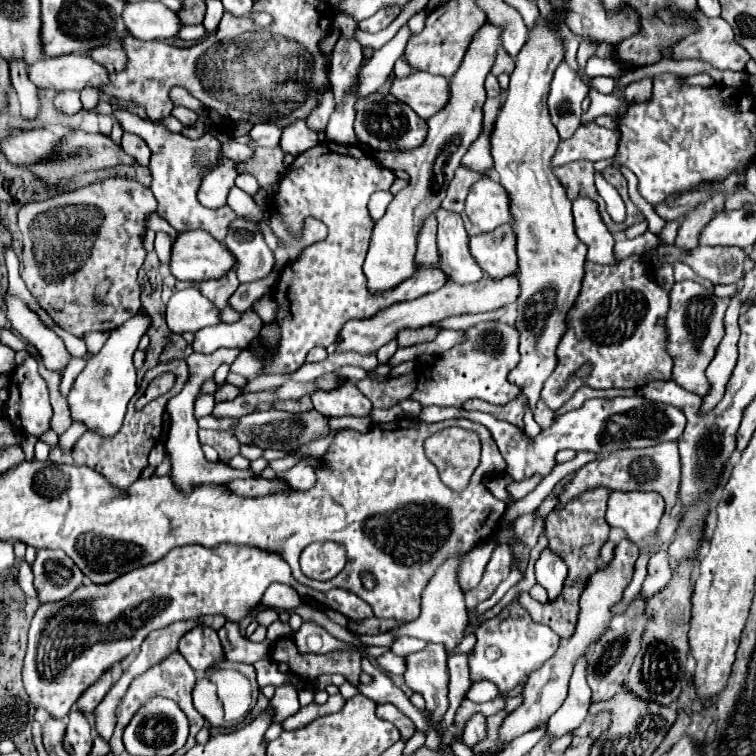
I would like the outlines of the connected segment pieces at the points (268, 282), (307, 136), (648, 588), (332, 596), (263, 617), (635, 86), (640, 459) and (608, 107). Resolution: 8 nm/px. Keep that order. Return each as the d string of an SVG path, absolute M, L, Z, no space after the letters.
M272 271L268 277L264 277L260 281L240 285L228 303L232 303L234 311L244 313L246 309L252 307L252 303L262 299L266 293L270 293L276 287L276 283L278 283L278 271Z
M296 119L294 123L290 123L290 127L284 129L282 139L280 139L280 147L290 153L290 155L298 155L302 151L312 149L316 143L324 141L324 133L322 131L312 131L308 129L304 119Z
M668 543L662 545L662 549L650 557L648 561L648 575L642 583L642 595L644 599L650 599L652 595L656 595L656 591L664 589L668 585L668 579L672 577L670 573L670 567L668 567L668 557L666 557L666 549L668 549Z
M192 543L188 547L176 547L164 555L164 559L158 559L156 563L150 563L148 567L132 569L124 573L122 577L110 581L108 585L94 585L86 583L80 585L68 599L44 603L38 607L30 631L28 631L28 651L22 667L22 679L24 689L30 697L30 703L36 709L44 709L50 717L62 719L68 715L70 707L78 701L78 697L100 677L102 671L118 665L122 659L134 655L134 651L140 649L142 641L148 637L150 631L162 629L174 621L184 619L198 619L204 615L224 615L230 621L240 621L248 613L254 613L260 607L260 599L264 591L272 583L284 583L294 587L302 597L310 597L318 603L322 603L328 609L334 609L342 615L346 615L350 621L364 621L370 619L374 613L368 603L364 603L360 597L348 591L328 591L320 593L310 587L304 587L292 579L288 563L280 559L280 555L272 555L272 551L260 551L256 547L244 547L234 543L222 543L220 547L200 547L198 543Z
M263 607L259 610L256 616L256 621L259 625L268 627L271 623L279 619L279 614L275 609Z
M644 77L640 81L634 81L626 87L624 91L624 97L628 103L634 103L634 101L648 101L652 95L652 79L650 77Z
M660 443L656 447L648 447L648 449L640 449L640 451L632 451L632 449L624 449L624 451L614 451L602 459L596 459L588 465L584 465L574 479L568 483L568 487L560 493L560 505L564 505L566 501L578 497L580 493L584 493L586 489L592 489L596 485L604 485L610 487L612 491L656 491L664 497L666 501L666 517L672 515L672 509L676 505L676 495L678 495L678 485L680 485L680 455L678 455L678 447L676 443Z
M590 91L588 97L590 97L590 109L584 113L584 123L592 123L600 115L618 115L628 107L624 99L616 99L614 95L602 95L598 91Z

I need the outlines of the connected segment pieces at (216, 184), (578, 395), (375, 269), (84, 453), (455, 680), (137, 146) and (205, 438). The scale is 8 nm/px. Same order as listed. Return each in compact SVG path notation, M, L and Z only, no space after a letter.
M222 157L222 161L208 173L202 181L202 187L198 191L198 201L204 207L218 209L226 205L226 197L230 189L234 187L234 179L238 175L238 163L232 159Z
M582 387L582 389L578 389L578 391L574 393L574 397L572 397L570 401L566 401L566 403L556 411L556 415L568 413L568 411L572 411L572 409L580 409L580 405L582 405L584 401L588 401L588 399L604 398L604 391L606 390L598 389L598 391L596 391L596 389L590 389L590 387Z
M486 21L480 31L470 39L468 51L456 71L450 79L450 97L448 103L440 109L440 113L432 115L428 123L428 135L424 143L412 151L378 151L374 157L378 157L378 163L382 165L394 165L392 169L402 169L410 175L408 189L402 189L394 201L390 203L386 215L376 223L370 251L366 255L364 273L368 277L370 291L386 291L394 285L402 283L414 273L414 253L416 253L416 233L432 211L436 211L446 195L448 183L452 181L452 175L456 167L460 165L462 155L468 151L468 147L478 139L482 133L482 105L486 101L484 91L484 79L490 73L496 51L502 43L502 27Z
M170 359L170 361L166 361L166 363L158 363L154 369L146 371L146 375L144 375L144 379L142 379L142 383L140 383L138 395L144 393L144 389L148 387L148 383L150 383L156 375L160 375L160 373L164 373L164 371L172 371L172 373L176 375L176 379L178 379L178 381L174 383L172 391L168 391L166 395L162 395L162 397L150 401L150 403L148 403L144 409L140 409L140 411L136 411L134 405L128 405L128 413L126 413L126 417L124 417L124 425L122 425L122 429L120 429L112 439L102 439L102 437L98 437L98 435L86 431L86 433L78 439L78 443L74 445L74 449L72 449L72 459L74 459L76 465L92 467L96 473L104 475L104 477L108 479L108 483L112 483L112 487L120 487L122 491L128 489L128 487L140 477L142 469L148 465L148 453L150 453L150 449L152 449L152 447L158 443L158 439L160 439L160 433L162 433L162 415L164 415L164 411L166 411L166 403L168 403L168 399L170 399L172 395L176 395L176 393L180 391L180 387L184 387L184 379L188 379L188 363L184 363L184 359Z
M458 653L458 655L452 655L452 657L448 659L449 708L440 725L436 727L436 731L438 731L440 735L453 724L458 705L460 705L460 701L462 701L462 695L464 695L464 691L468 691L470 685L472 685L468 659L470 659L470 653Z
M124 133L120 147L122 147L130 157L134 157L136 163L140 163L140 165L144 165L144 167L150 165L152 151L148 151L148 145L146 145L140 137L136 137L136 135L132 135L132 133Z
M200 429L200 443L202 445L210 445L218 451L220 461L222 463L230 463L230 459L234 455L238 455L240 443L230 435L230 433L220 433L220 431L208 431L208 429Z

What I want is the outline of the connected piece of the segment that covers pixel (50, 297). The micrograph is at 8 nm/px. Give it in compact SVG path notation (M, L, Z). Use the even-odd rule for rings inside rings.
M110 177L110 179L102 179L98 183L90 183L86 187L80 187L76 191L64 191L60 195L54 195L46 201L40 201L40 203L26 203L20 213L18 213L18 227L20 227L20 233L22 233L22 279L28 287L28 291L34 295L34 299L38 301L38 305L54 319L54 323L58 327L62 327L64 331L84 339L86 333L90 331L112 331L116 327L120 327L122 323L126 323L132 315L136 315L140 311L140 285L138 285L138 269L142 267L144 263L144 257L146 257L146 251L142 247L142 237L144 237L144 215L148 211L154 211L156 209L156 199L152 195L152 191L148 187L144 187L142 183L138 183L136 179L128 179L128 177ZM96 299L102 301L102 305L94 305Z

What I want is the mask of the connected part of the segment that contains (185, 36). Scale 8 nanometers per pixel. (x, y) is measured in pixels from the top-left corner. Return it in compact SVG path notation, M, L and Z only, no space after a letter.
M202 24L183 26L178 33L178 37L185 41L196 41L200 37L207 35Z

